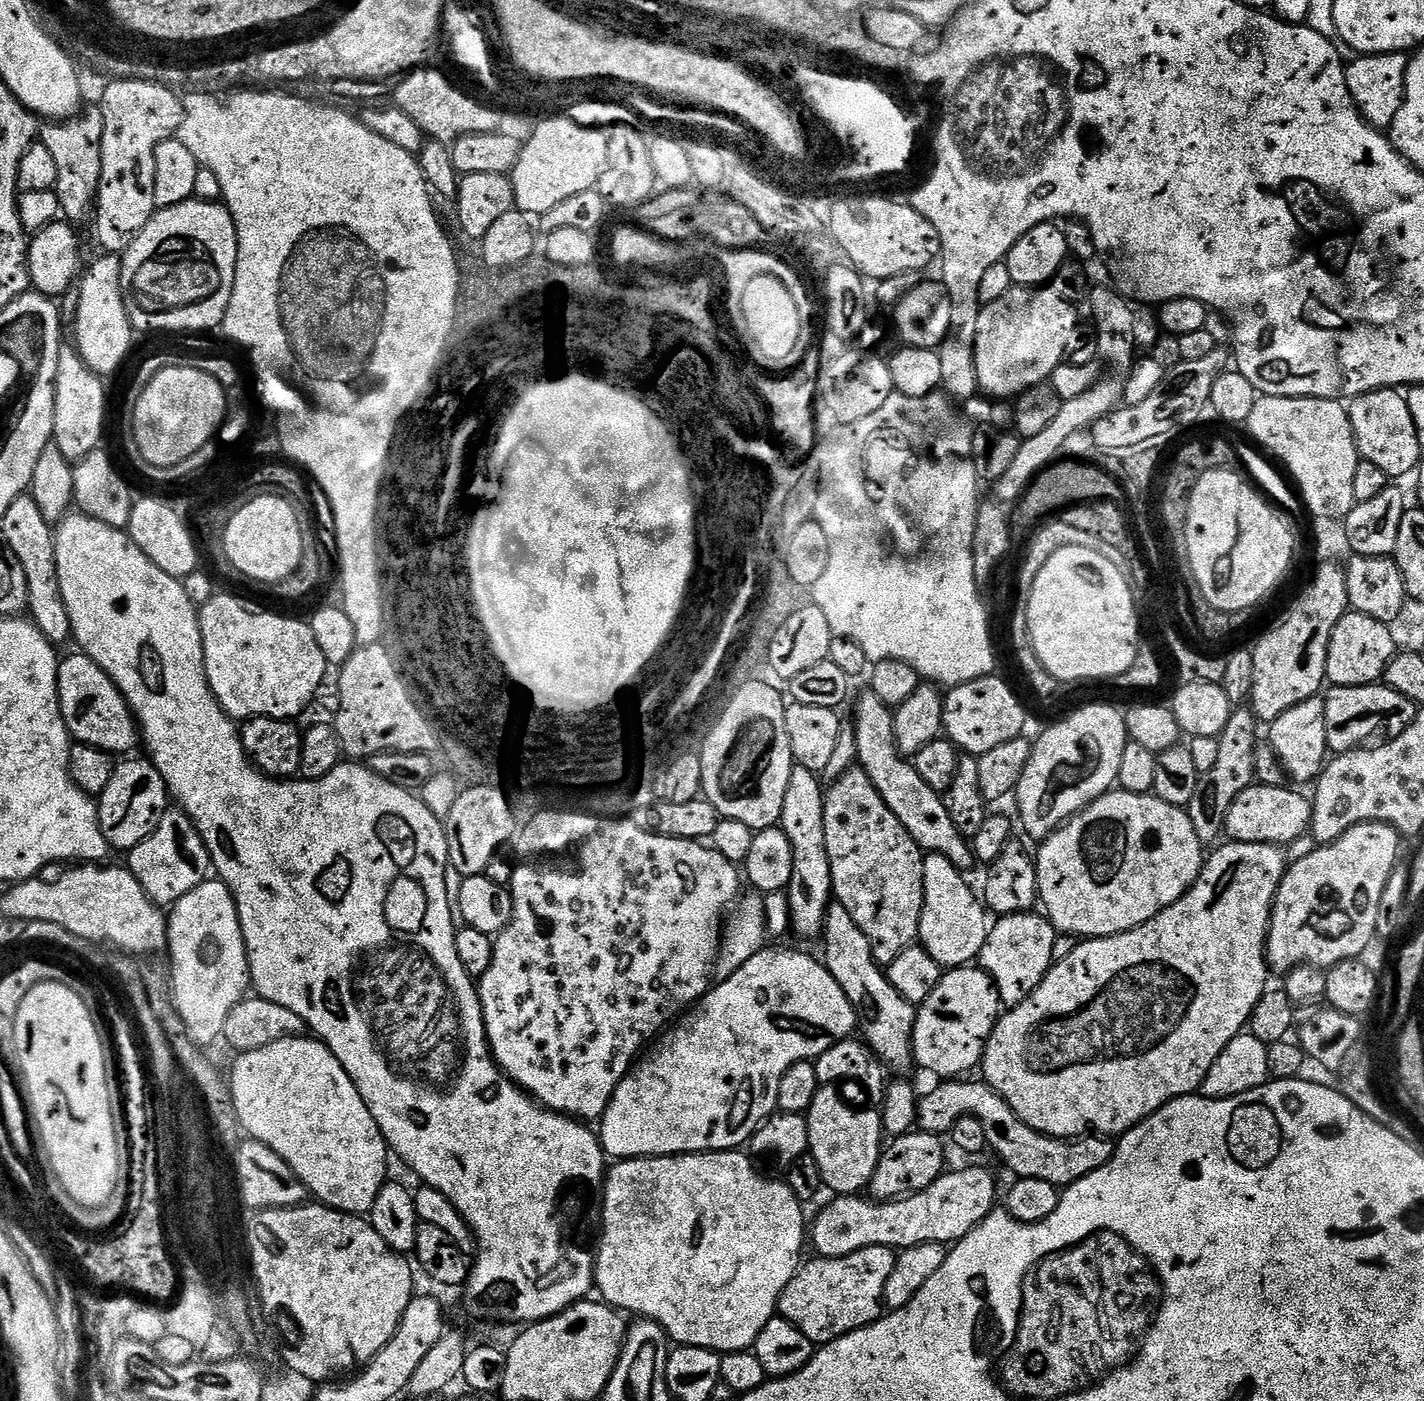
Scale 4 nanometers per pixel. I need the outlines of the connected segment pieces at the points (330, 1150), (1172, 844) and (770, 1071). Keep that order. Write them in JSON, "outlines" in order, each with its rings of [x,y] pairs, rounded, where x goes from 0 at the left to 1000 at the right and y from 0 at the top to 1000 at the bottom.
{"outlines":[[[[216,739],[202,739],[181,749],[169,751],[165,754],[162,767],[163,786],[169,804],[176,813],[184,815],[197,825],[224,859],[246,868],[261,866],[263,855],[273,842],[274,820],[265,801],[260,795],[251,775],[243,767],[240,758],[225,742]]],[[[782,564],[775,568],[772,568],[767,574],[763,574],[757,582],[749,586],[745,591],[742,592],[735,600],[730,603],[730,609],[727,609],[728,623],[729,624],[730,645],[733,645],[732,650],[735,652],[742,666],[750,668],[758,668],[756,670],[769,670],[770,668],[782,668],[788,667],[791,664],[796,664],[808,655],[810,655],[816,650],[819,650],[824,644],[827,644],[837,635],[840,627],[843,625],[847,616],[847,605],[843,602],[841,595],[838,592],[838,587],[836,587],[834,579],[827,575],[822,575],[822,572],[816,572],[811,567],[794,567],[789,564]]],[[[537,676],[518,694],[498,705],[494,712],[467,736],[438,768],[421,799],[420,810],[424,823],[436,829],[522,819],[546,793],[549,767],[562,757],[572,758],[586,743],[596,742],[602,734],[597,712],[574,683],[572,685],[553,677]]]]}

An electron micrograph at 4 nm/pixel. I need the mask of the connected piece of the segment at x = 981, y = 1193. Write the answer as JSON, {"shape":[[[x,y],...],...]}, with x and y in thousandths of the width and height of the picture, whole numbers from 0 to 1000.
{"shape":[[[677,834],[675,837],[669,837],[669,835],[664,836],[662,839],[660,839],[656,844],[647,851],[641,851],[631,857],[626,858],[616,858],[612,855],[607,855],[606,853],[602,852],[600,854],[587,854],[584,857],[577,864],[573,868],[573,872],[569,877],[569,888],[574,891],[575,896],[579,898],[591,898],[600,895],[606,891],[611,889],[619,889],[620,891],[625,891],[627,892],[634,892],[639,889],[645,889],[645,888],[662,888],[664,889],[668,889],[669,887],[674,885],[678,881],[681,881],[681,878],[684,878],[690,873],[694,867],[700,862],[699,859],[699,842],[691,834]]]}

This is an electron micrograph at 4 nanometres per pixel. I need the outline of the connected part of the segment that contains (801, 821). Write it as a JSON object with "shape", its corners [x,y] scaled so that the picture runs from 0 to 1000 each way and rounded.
{"shape":[[[561,547],[557,547],[555,564],[552,564],[552,572],[549,572],[546,589],[552,598],[555,598],[555,604],[558,607],[558,624],[553,630],[552,640],[553,640],[553,651],[556,653],[556,662],[562,668],[575,669],[578,666],[581,646],[586,642],[583,612],[580,610],[579,565],[579,560],[574,552]]]}

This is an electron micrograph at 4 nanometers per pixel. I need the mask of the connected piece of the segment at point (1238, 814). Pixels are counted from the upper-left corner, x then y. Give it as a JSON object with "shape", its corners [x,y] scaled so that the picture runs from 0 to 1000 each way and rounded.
{"shape":[[[881,559],[872,564],[864,575],[862,596],[869,602],[895,602],[904,604],[913,596],[918,595],[921,590],[921,572],[907,561]]]}

